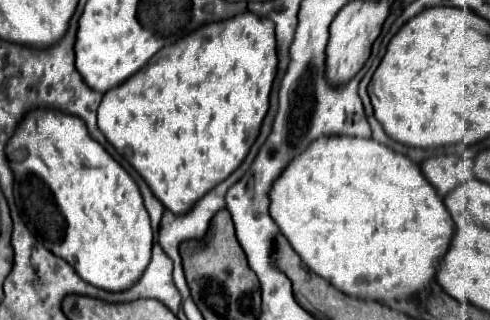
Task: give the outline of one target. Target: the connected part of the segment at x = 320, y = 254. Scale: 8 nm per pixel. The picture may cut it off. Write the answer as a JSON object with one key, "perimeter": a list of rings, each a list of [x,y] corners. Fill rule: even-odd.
{"perimeter":[[[323,136],[321,140],[313,140],[299,156],[295,156],[287,164],[287,168],[273,182],[269,212],[271,212],[271,218],[275,220],[275,224],[279,226],[281,234],[289,240],[293,250],[301,256],[301,260],[305,260],[305,264],[315,274],[329,280],[337,290],[351,294],[355,298],[363,298],[363,300],[393,300],[393,298],[401,300],[401,298],[409,298],[409,296],[425,290],[435,280],[437,258],[441,258],[441,254],[449,248],[449,242],[455,232],[451,214],[447,212],[443,200],[437,196],[435,188],[425,180],[423,172],[419,170],[419,166],[415,162],[411,162],[403,154],[397,154],[389,146],[375,142],[373,138],[355,138],[355,136]]]}

